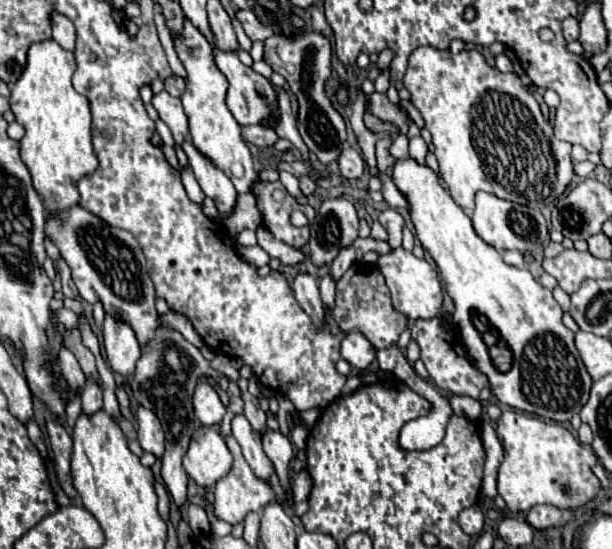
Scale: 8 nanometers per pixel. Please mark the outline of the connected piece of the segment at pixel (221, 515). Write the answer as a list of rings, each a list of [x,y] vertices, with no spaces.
[[[233,435],[227,437],[227,447],[229,447],[229,451],[233,453],[233,459],[235,459],[235,461],[233,461],[231,473],[229,473],[227,477],[223,477],[223,479],[215,485],[215,489],[213,489],[213,493],[215,493],[215,499],[213,499],[213,515],[215,515],[217,519],[223,519],[223,521],[231,523],[231,525],[237,525],[237,523],[241,523],[241,521],[245,519],[247,513],[259,511],[259,509],[263,509],[269,501],[273,501],[273,499],[275,499],[275,493],[273,493],[273,489],[271,489],[269,483],[265,483],[265,481],[261,481],[259,477],[255,477],[255,473],[251,471],[251,467],[249,467],[247,461],[243,459],[243,453],[239,451],[239,443],[235,443]]]

